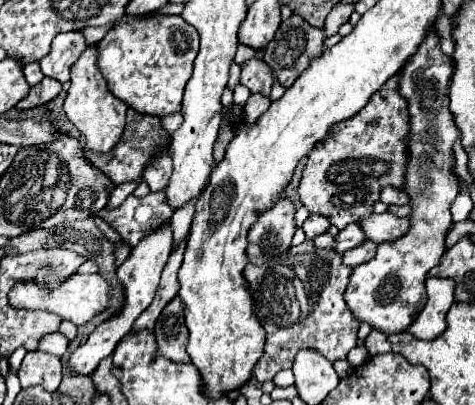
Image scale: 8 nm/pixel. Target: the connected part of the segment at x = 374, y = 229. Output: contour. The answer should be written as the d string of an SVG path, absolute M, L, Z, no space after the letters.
M370 214L366 218L362 218L360 222L362 232L366 234L368 240L372 242L384 242L384 240L394 240L402 234L406 234L406 230L410 228L410 222L406 218L398 218L394 214Z

